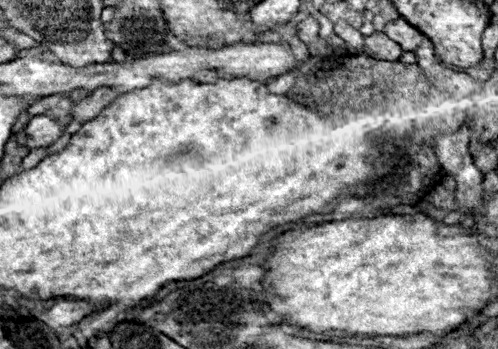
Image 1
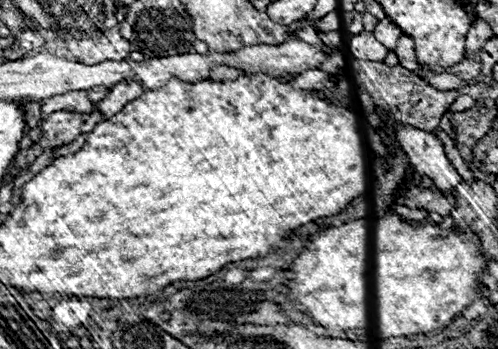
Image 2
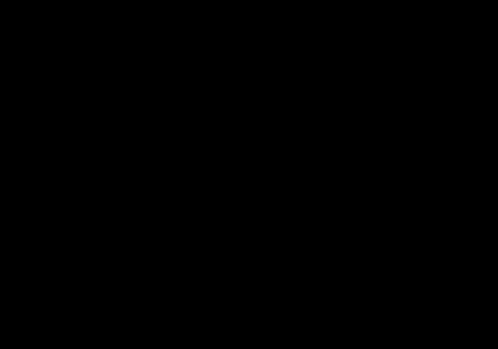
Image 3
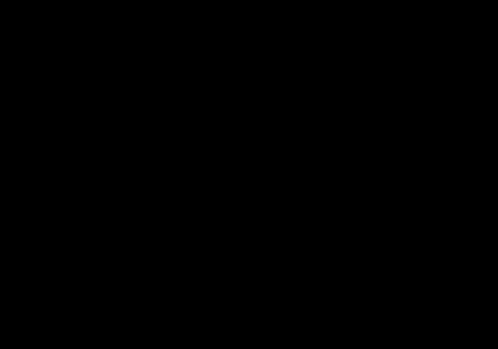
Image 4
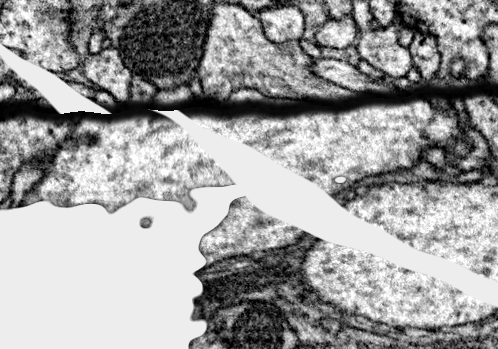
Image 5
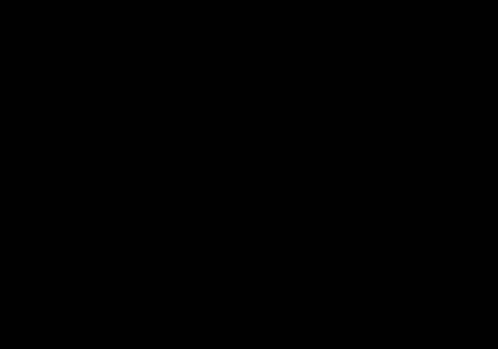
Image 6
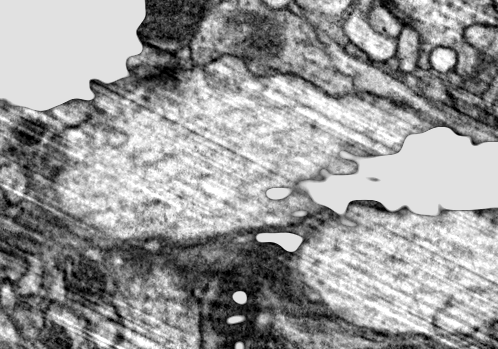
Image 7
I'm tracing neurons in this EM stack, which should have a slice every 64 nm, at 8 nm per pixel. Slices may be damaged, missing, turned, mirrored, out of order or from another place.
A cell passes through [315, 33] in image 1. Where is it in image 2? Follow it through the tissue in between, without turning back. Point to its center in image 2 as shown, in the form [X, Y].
[331, 23]

